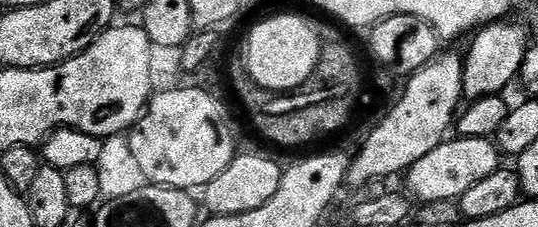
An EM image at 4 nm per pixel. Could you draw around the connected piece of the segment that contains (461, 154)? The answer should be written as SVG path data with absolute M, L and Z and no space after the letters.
M449 138L440 143L438 149L434 149L434 153L426 153L426 157L422 157L422 161L418 161L414 166L408 168L406 172L407 194L413 200L420 199L421 204L443 199L458 201L462 197L462 193L466 193L466 189L471 189L474 185L478 185L478 181L490 177L490 173L501 170L500 159L502 160L501 152L492 139Z

